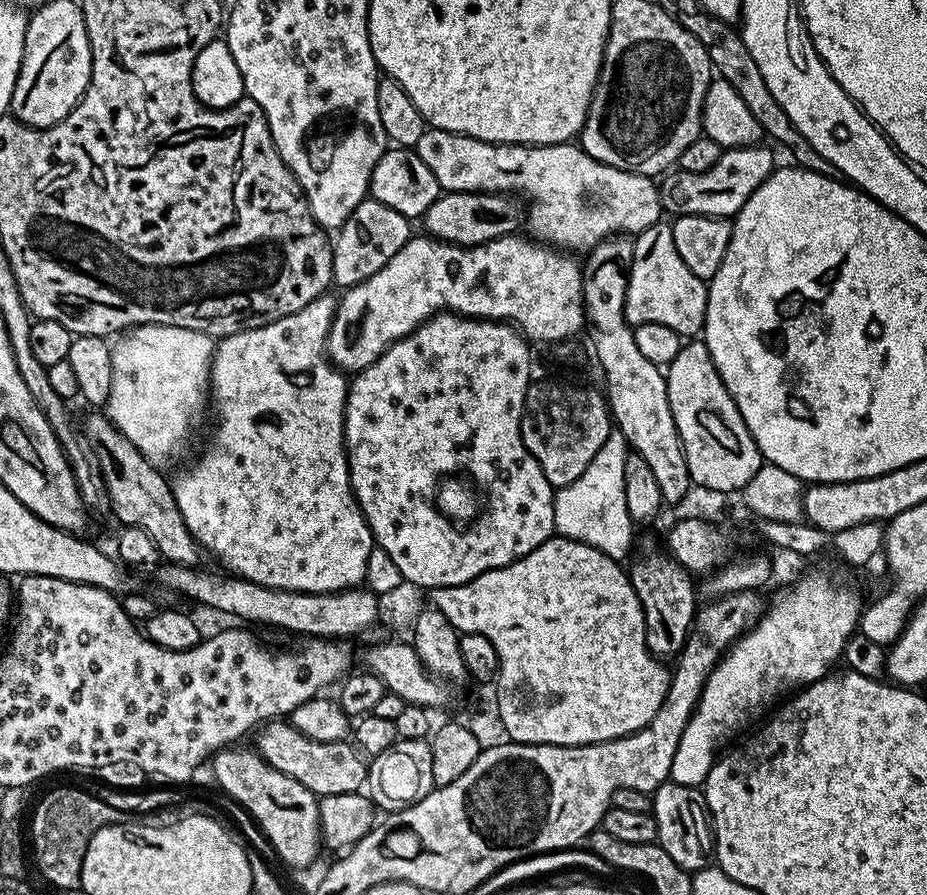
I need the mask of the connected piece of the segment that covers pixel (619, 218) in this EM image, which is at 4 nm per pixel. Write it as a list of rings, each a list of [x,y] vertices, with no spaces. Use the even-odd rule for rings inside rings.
[[[425,127],[422,138],[418,138],[414,151],[426,166],[430,166],[430,174],[438,178],[441,189],[444,192],[491,192],[493,194],[515,194],[526,201],[526,228],[537,241],[551,246],[557,250],[572,250],[568,248],[584,248],[591,250],[598,242],[602,242],[607,236],[618,236],[621,234],[639,234],[650,226],[661,223],[662,209],[660,206],[660,190],[657,181],[651,176],[643,176],[637,172],[627,172],[621,168],[615,168],[609,164],[598,162],[586,154],[579,143],[569,142],[566,144],[491,144],[485,140],[479,140],[473,136],[463,136],[461,132],[447,132],[441,128]]]

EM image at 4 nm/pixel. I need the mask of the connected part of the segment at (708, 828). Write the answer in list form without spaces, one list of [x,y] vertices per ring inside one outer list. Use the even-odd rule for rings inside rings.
[[[659,784],[650,796],[650,811],[656,817],[658,843],[661,848],[678,862],[687,872],[693,874],[709,867],[714,856],[714,829],[704,802],[703,791],[681,784]]]

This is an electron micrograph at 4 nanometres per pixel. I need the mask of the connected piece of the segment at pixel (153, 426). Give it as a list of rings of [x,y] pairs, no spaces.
[[[141,324],[117,340],[120,341],[111,345],[114,382],[106,405],[106,415],[119,432],[126,434],[126,438],[138,446],[148,461],[157,466],[165,466],[175,456],[183,454],[184,447],[188,444],[187,436],[199,422],[200,415],[204,412],[204,403],[209,403],[213,337],[178,326]]]

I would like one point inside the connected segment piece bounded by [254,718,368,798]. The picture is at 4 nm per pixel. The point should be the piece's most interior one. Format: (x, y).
(325, 768)

